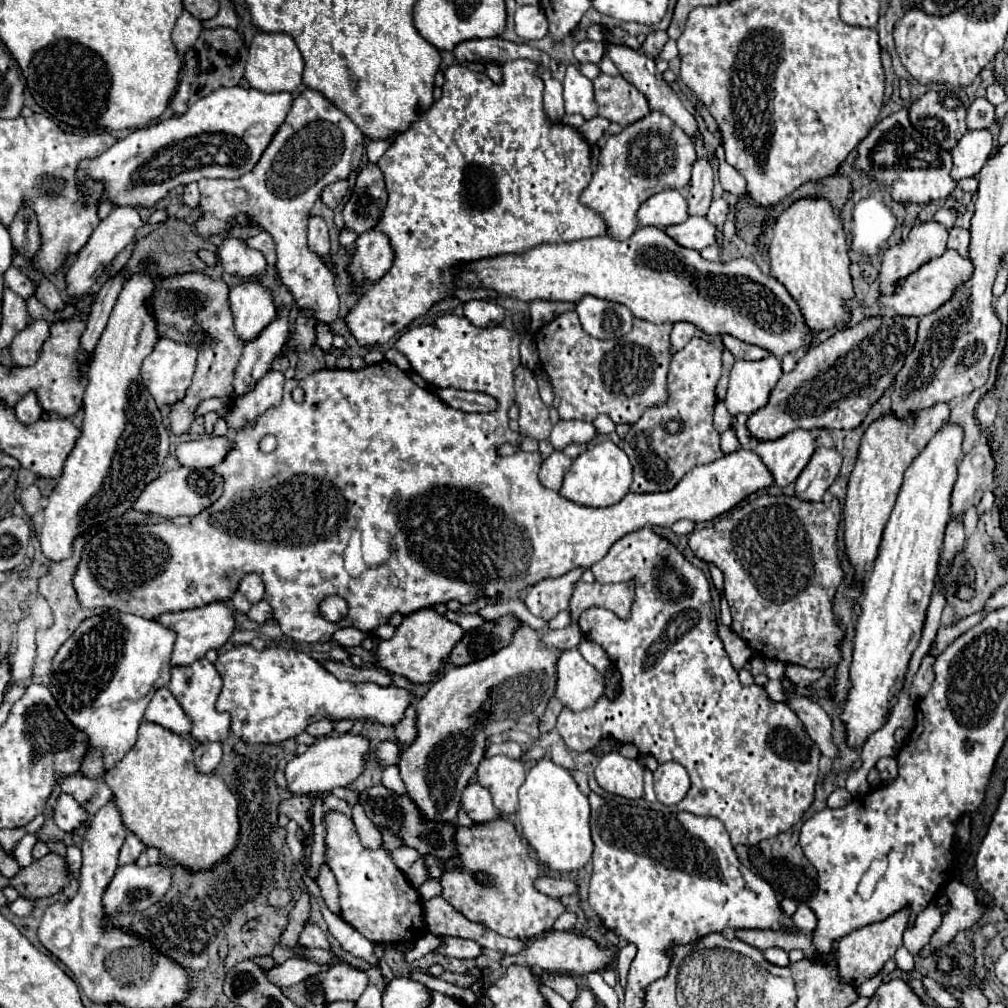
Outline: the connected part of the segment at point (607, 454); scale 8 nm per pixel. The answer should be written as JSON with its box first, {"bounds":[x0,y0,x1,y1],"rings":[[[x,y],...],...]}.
{"bounds":[559,439,633,507],"rings":[[[607,439],[597,443],[595,447],[589,447],[573,461],[559,493],[579,505],[609,507],[619,503],[629,493],[631,483],[633,483],[633,465],[629,463],[629,457],[625,455],[625,451],[621,451],[621,447],[617,447],[613,441]]]}

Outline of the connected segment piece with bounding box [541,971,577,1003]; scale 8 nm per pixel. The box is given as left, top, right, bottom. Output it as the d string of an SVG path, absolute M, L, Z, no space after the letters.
M541 971L541 979L545 985L555 989L559 995L563 995L569 1003L577 997L577 979L575 975L549 975L547 971Z

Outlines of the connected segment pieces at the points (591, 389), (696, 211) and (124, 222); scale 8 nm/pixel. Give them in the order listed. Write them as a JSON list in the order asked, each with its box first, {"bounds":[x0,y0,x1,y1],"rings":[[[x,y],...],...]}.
[{"bounds":[535,311,673,425],"rings":[[[575,311],[543,325],[535,335],[535,343],[543,369],[551,377],[555,391],[553,407],[559,411],[559,417],[593,421],[597,415],[607,413],[615,423],[633,425],[647,407],[661,405],[663,399],[655,393],[667,391],[667,371],[673,355],[669,351],[671,327],[671,323],[655,325],[635,319],[629,335],[605,341],[585,335]]]},{"bounds":[687,157,713,217],"rings":[[[703,157],[697,159],[693,165],[689,195],[687,195],[689,215],[699,215],[699,217],[707,215],[707,209],[711,205],[711,191],[713,191],[713,169],[707,157]]]},{"bounds":[65,207,145,295],"rings":[[[113,207],[113,211],[93,231],[87,245],[79,251],[73,267],[67,271],[67,277],[65,277],[67,279],[67,291],[71,295],[85,295],[89,291],[89,287],[95,283],[95,279],[101,275],[105,265],[111,263],[115,259],[115,255],[121,253],[133,241],[137,229],[143,227],[143,225],[145,223],[141,221],[141,215],[139,215],[137,207]]]}]

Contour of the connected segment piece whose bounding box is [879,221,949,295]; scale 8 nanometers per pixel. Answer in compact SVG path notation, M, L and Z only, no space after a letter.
M935 221L929 223L921 223L919 227L913 227L909 237L905 241L901 241L899 245L893 245L885 251L883 261L881 261L881 269L879 269L879 293L881 295L891 295L897 287L897 283L905 277L909 277L913 271L917 271L917 267L925 265L927 261L941 257L945 253L945 245L947 245L947 229Z

